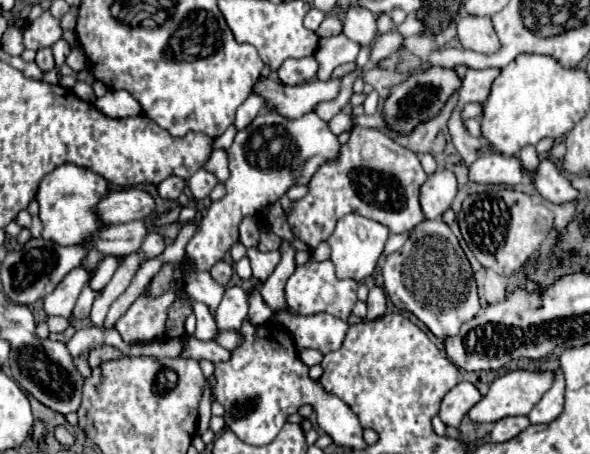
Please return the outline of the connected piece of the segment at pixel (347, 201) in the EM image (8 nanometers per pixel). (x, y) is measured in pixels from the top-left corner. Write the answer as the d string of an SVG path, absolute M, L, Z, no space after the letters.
M354 125L350 139L340 147L338 157L322 163L308 183L308 193L290 203L288 223L292 233L310 249L316 249L326 241L332 235L336 221L348 213L380 221L390 233L404 233L424 219L418 201L424 181L424 169L416 153L404 149L378 129Z

